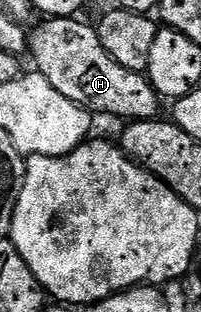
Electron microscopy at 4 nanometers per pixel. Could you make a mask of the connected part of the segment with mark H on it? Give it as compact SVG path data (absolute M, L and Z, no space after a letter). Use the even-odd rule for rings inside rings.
M47 17L36 31L30 32L29 55L35 58L34 70L45 76L49 85L61 93L61 97L69 97L69 101L96 116L116 115L122 121L156 118L160 114L161 99L155 94L155 88L146 74L125 69L125 65L117 65L117 61L105 53L98 30L81 20L79 17Z

